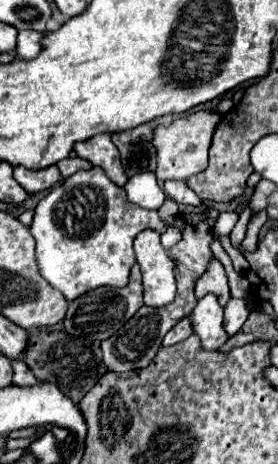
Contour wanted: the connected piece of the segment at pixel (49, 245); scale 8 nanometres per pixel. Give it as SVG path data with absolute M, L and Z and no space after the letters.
M92 167L90 171L74 173L38 203L30 233L36 239L40 273L68 301L74 301L96 287L128 285L130 269L136 261L132 243L144 229L154 229L162 235L168 223L160 219L158 211L130 203L122 187L114 185L100 167Z

